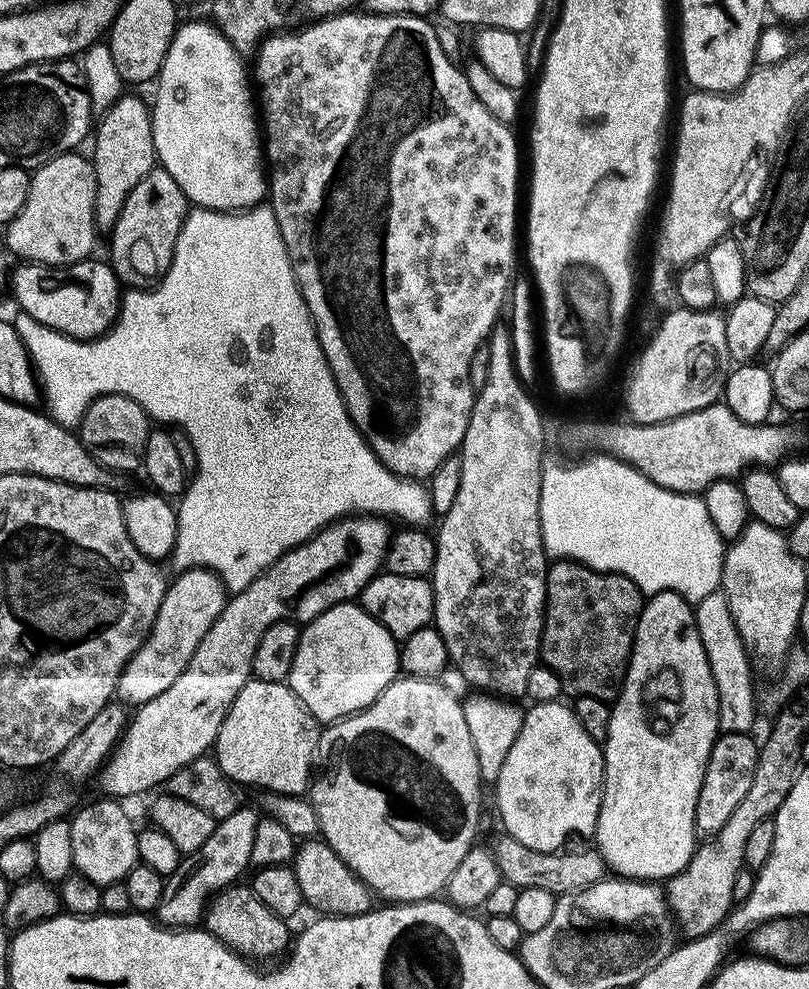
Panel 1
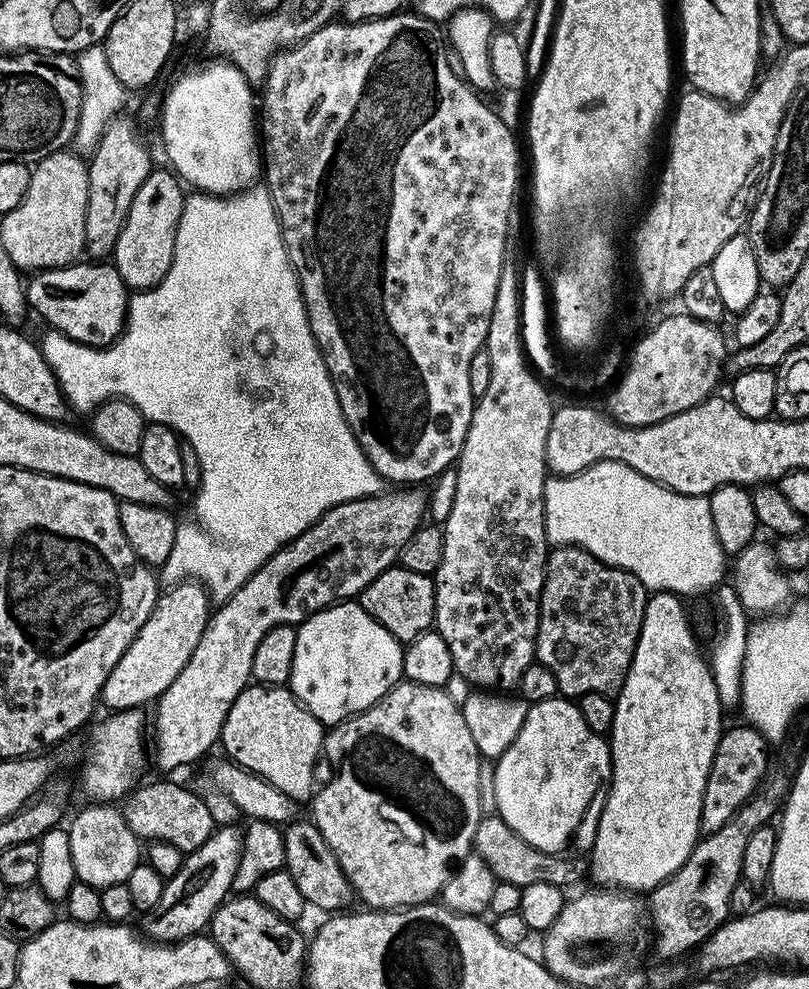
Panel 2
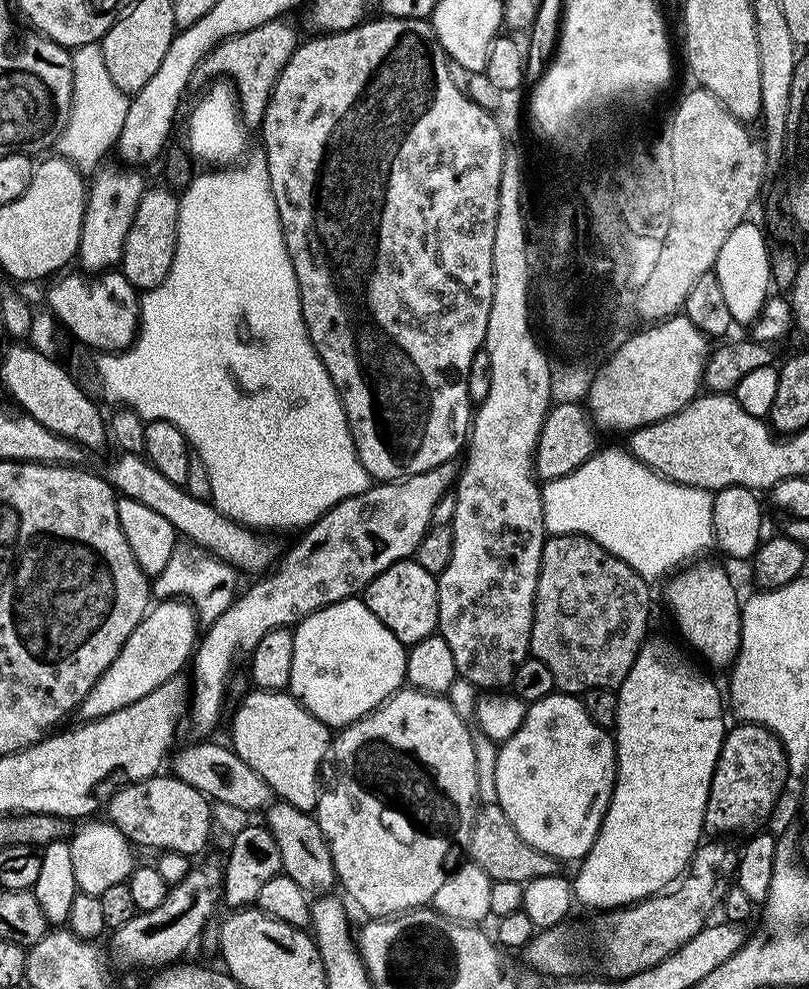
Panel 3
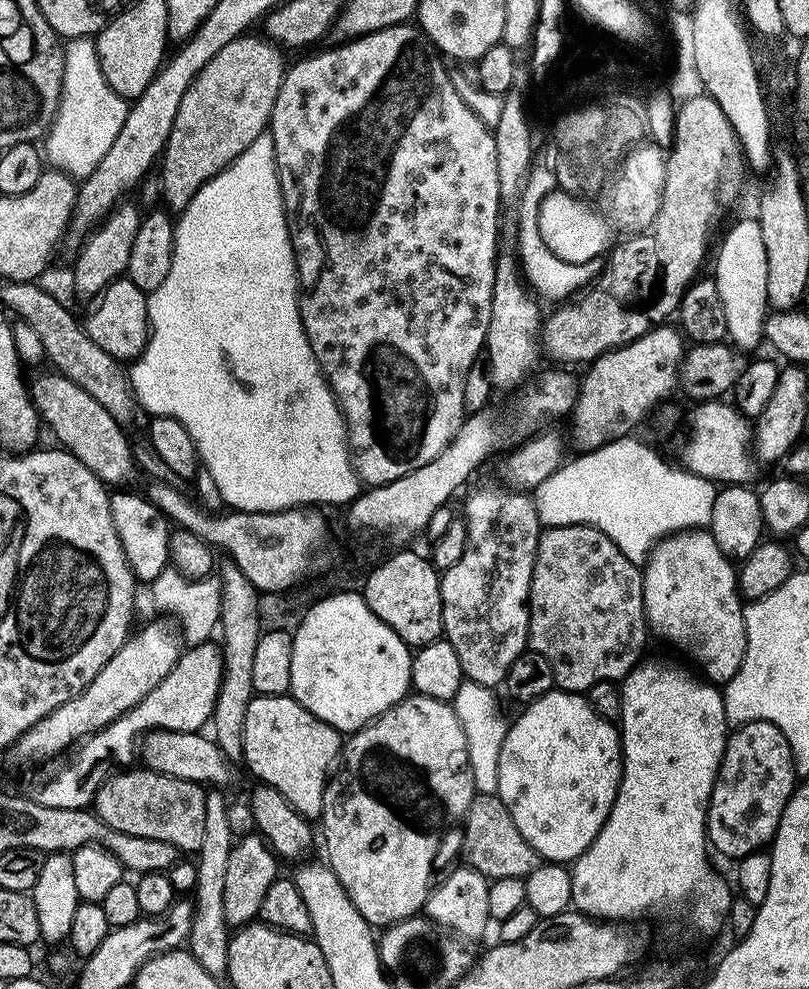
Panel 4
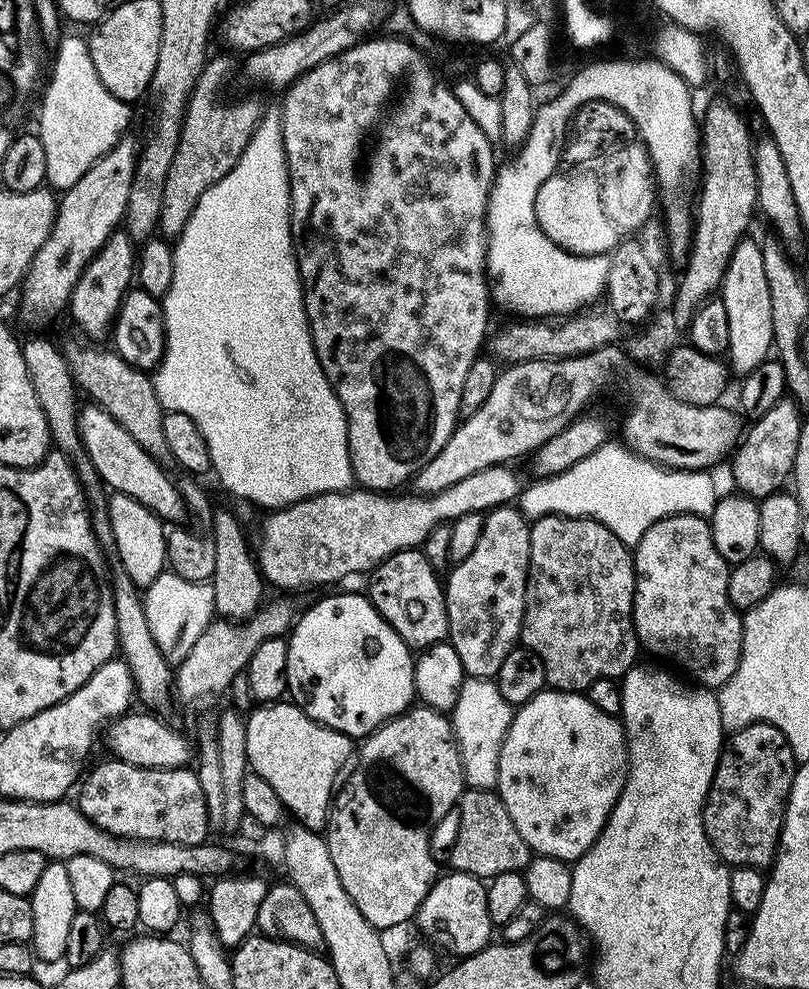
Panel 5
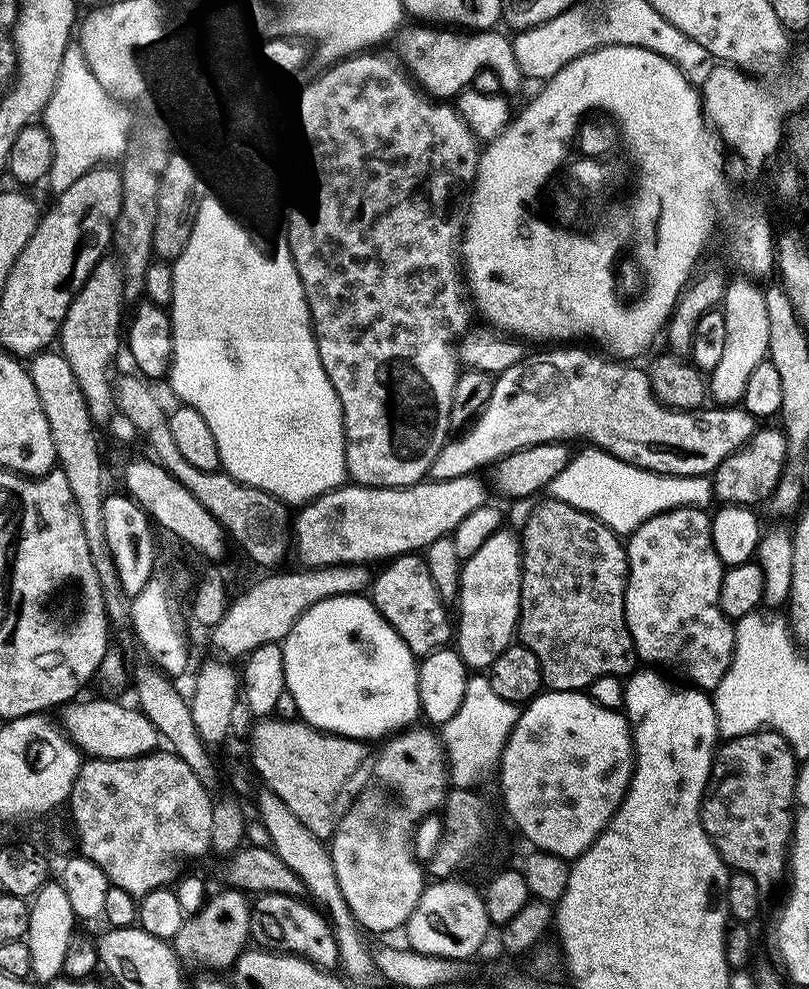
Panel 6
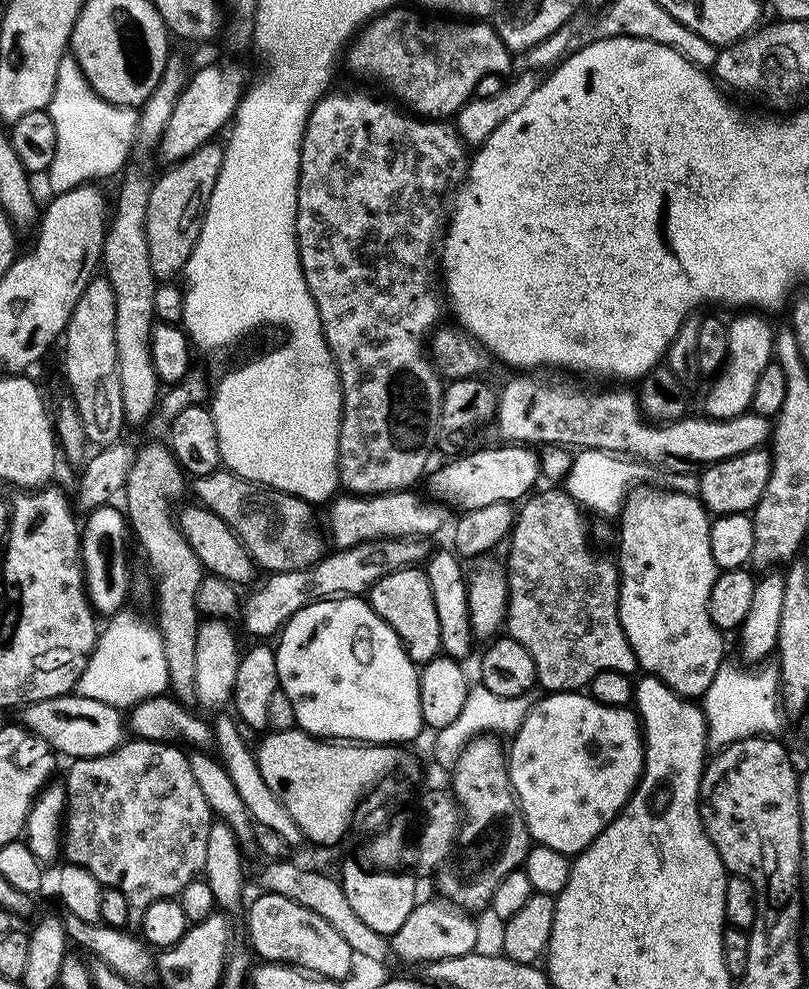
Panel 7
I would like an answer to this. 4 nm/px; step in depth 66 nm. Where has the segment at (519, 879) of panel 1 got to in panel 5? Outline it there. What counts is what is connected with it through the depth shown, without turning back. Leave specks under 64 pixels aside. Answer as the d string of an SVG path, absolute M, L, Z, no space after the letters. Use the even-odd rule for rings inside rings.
M465 787L463 794L460 795L459 812L460 817L456 820L456 837L453 838L452 849L448 852L449 865L447 867L451 871L465 872L485 882L492 880L498 874L523 873L534 853L522 838L522 834L518 834L518 826L514 826L514 818L510 818L499 791L490 788Z

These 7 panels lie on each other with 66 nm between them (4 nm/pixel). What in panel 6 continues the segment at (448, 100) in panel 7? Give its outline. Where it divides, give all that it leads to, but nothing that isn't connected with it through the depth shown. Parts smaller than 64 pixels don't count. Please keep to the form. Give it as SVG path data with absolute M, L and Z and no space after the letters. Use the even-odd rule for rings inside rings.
M413 23L413 28L409 26L401 27L394 37L396 49L395 55L401 64L408 69L413 80L433 98L456 98L461 92L471 85L473 78L482 70L489 68L498 74L501 89L505 93L519 93L521 91L522 75L519 70L518 61L512 49L512 40L504 37L500 30L453 30L448 26L425 26L423 23Z

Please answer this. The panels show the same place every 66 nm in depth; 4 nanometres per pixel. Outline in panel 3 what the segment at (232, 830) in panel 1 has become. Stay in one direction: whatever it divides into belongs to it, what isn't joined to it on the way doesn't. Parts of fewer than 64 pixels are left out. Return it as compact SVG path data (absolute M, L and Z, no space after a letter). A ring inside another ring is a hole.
M199 864L193 866L182 878L182 882L171 885L162 906L157 906L155 910L137 912L126 926L115 929L111 933L112 944L116 947L116 952L120 955L120 960L124 964L158 964L157 966L175 965L180 955L203 937L205 928L209 927L212 914L216 910L216 903L219 905L222 900L222 868L217 864Z

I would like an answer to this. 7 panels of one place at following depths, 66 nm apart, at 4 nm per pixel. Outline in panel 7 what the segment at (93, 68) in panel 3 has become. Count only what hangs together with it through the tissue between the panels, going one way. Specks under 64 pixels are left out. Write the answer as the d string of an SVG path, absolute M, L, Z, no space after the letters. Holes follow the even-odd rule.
M71 54L64 55L58 64L54 95L46 111L51 115L58 139L54 161L46 173L53 193L65 192L116 173L119 175L125 169L136 139L139 113L133 108L123 108L101 99L86 82Z

